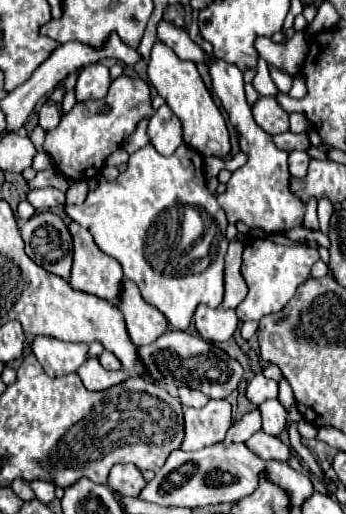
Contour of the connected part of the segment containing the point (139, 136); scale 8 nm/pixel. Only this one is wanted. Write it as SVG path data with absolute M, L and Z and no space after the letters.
M141 119L135 132L131 134L123 143L122 147L129 154L137 151L137 149L140 149L149 143L149 139L147 139L147 123L149 123L147 119Z

